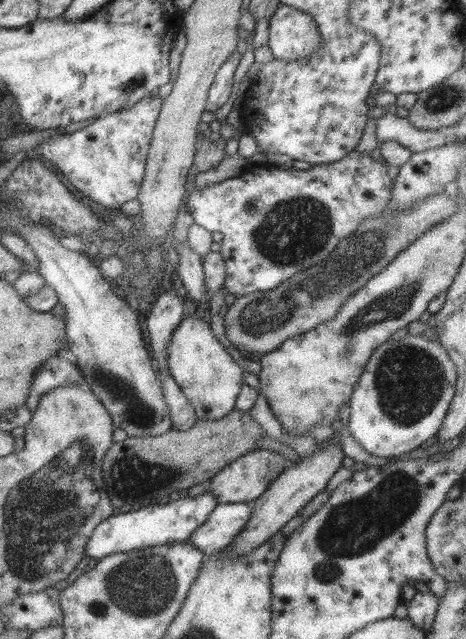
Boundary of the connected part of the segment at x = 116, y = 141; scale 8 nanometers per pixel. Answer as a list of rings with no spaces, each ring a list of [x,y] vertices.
[[[151,95],[144,96],[141,98],[141,100],[138,100],[131,108],[127,108],[122,111],[117,111],[114,113],[109,113],[103,117],[97,117],[97,119],[92,120],[90,124],[87,126],[75,130],[72,133],[61,133],[60,135],[54,135],[47,140],[43,142],[38,142],[34,146],[33,152],[37,153],[36,157],[41,157],[43,160],[47,160],[49,164],[52,164],[57,168],[57,171],[59,171],[59,174],[61,175],[62,179],[67,179],[67,182],[73,186],[73,188],[77,189],[80,194],[83,195],[83,197],[87,199],[91,199],[91,201],[104,206],[104,207],[111,207],[119,209],[121,205],[123,205],[125,202],[128,202],[132,199],[137,199],[137,194],[139,193],[139,188],[141,185],[141,182],[143,180],[144,176],[144,167],[146,162],[146,156],[148,154],[148,146],[150,145],[150,140],[152,137],[152,130],[156,121],[156,118],[158,117],[160,106],[162,105],[163,100],[159,98],[159,96],[151,97]]]

